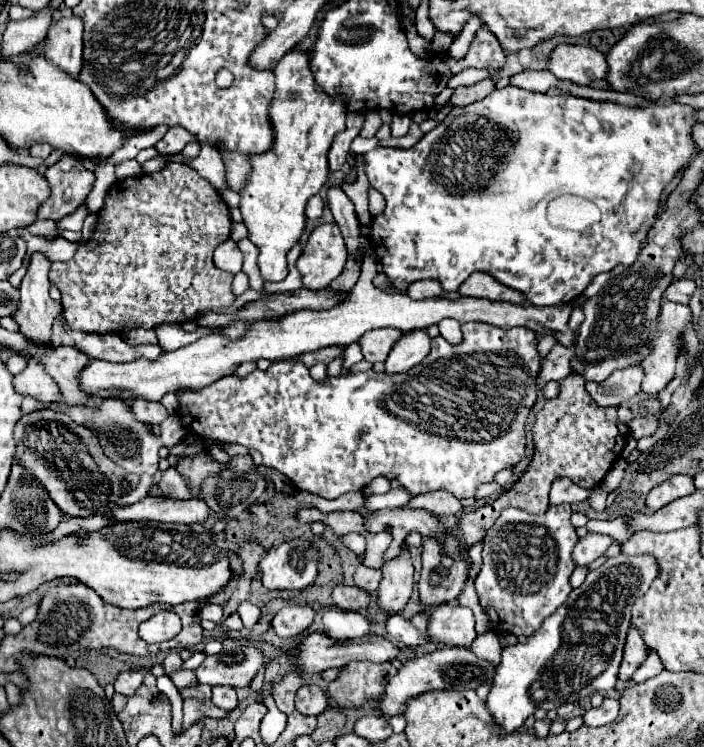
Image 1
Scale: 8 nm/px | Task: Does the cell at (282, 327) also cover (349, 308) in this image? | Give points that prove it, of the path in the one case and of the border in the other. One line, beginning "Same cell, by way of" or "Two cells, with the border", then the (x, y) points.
Same cell, by way of (303, 328)

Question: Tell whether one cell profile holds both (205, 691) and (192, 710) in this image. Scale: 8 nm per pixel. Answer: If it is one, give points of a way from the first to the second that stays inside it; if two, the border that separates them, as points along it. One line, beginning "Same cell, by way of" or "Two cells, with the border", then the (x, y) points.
Two cells, with the border (184, 700), (187, 700), (187, 698), (197, 698), (198, 700), (210, 700)

